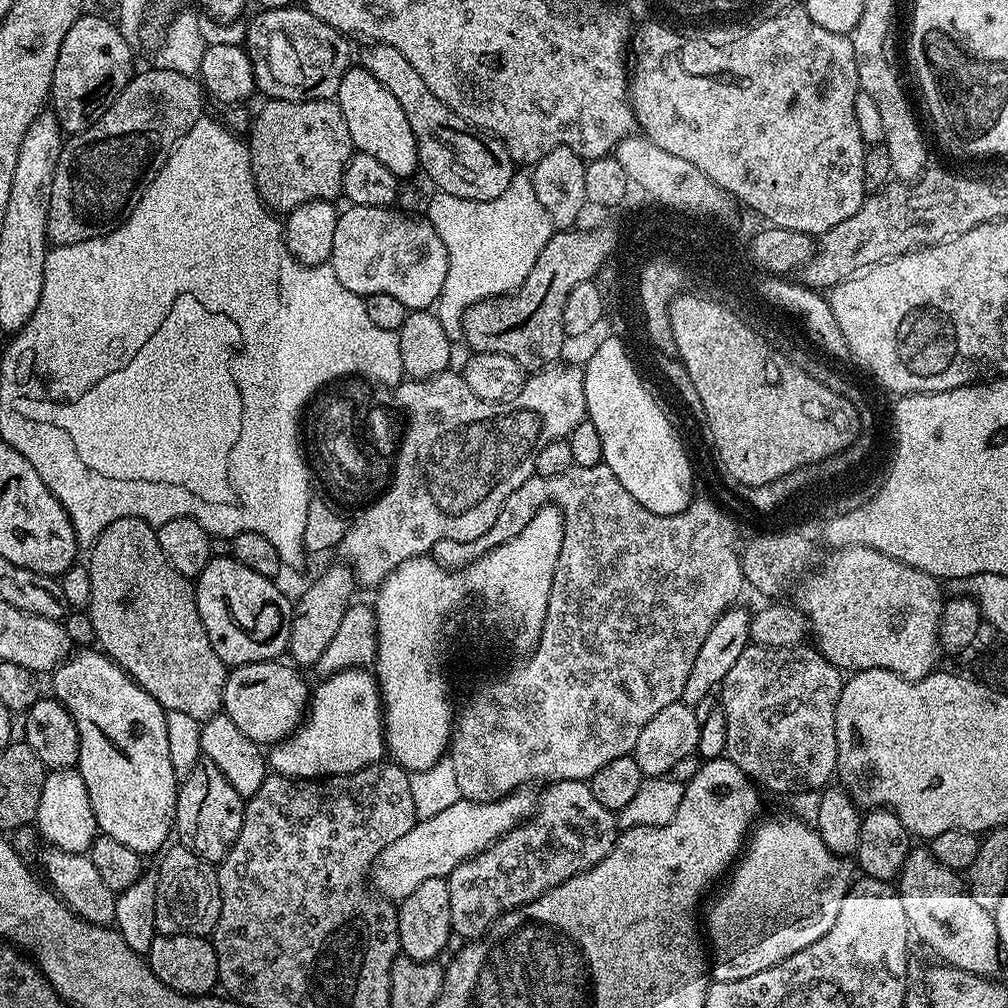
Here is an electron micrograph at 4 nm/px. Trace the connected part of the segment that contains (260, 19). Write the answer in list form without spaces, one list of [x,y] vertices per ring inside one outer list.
[[[303,6],[266,8],[257,13],[248,24],[246,43],[257,89],[274,100],[333,99],[353,63],[344,33],[314,18]]]

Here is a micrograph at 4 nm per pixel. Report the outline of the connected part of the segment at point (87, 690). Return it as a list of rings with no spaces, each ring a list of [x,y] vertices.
[[[80,650],[69,656],[51,673],[51,695],[70,710],[78,726],[80,762],[78,771],[86,782],[90,806],[94,806],[96,827],[103,835],[130,846],[148,858],[151,852],[159,853],[169,843],[176,823],[176,794],[178,781],[174,766],[170,766],[170,745],[166,742],[166,713],[153,696],[146,694],[116,661],[100,650]]]

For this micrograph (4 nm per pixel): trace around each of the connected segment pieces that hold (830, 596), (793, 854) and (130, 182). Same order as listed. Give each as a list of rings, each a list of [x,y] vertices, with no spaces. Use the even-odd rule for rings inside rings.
[[[853,546],[833,551],[831,555],[832,557],[825,562],[824,569],[821,572],[814,573],[805,582],[804,589],[800,592],[800,601],[798,601],[800,611],[804,613],[804,617],[808,620],[811,635],[813,637],[816,635],[815,647],[835,668],[841,669],[848,674],[870,670],[871,668],[881,668],[882,670],[890,670],[894,674],[898,674],[904,680],[921,680],[926,678],[937,667],[936,655],[941,655],[942,652],[940,625],[946,596],[940,593],[941,581],[935,576],[926,574],[909,564],[898,562],[894,558],[890,558],[873,548],[857,548]]]
[[[776,816],[773,820],[761,819],[753,827],[742,855],[731,869],[732,888],[728,888],[708,908],[708,928],[706,924],[706,944],[710,949],[710,976],[715,982],[738,982],[738,978],[750,978],[750,974],[758,974],[762,970],[770,970],[770,966],[780,964],[790,954],[798,954],[798,950],[806,950],[814,942],[818,942],[838,922],[838,910],[842,910],[842,902],[848,897],[848,888],[854,879],[854,864],[851,859],[834,854],[822,842],[820,833],[811,823],[799,820],[796,816]]]
[[[152,66],[149,72],[137,71],[101,120],[91,124],[85,132],[77,132],[65,139],[50,190],[49,241],[56,246],[86,242],[90,238],[106,236],[124,223],[128,213],[138,206],[142,194],[152,185],[162,166],[166,166],[176,141],[185,136],[190,126],[194,126],[194,122],[205,115],[204,100],[206,101],[206,93],[199,79],[159,66]]]

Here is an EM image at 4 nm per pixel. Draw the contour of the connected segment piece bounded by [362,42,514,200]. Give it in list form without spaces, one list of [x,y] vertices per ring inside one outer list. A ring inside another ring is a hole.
[[[372,42],[367,47],[362,66],[374,74],[374,78],[394,94],[394,98],[398,98],[398,106],[402,106],[410,130],[414,130],[420,168],[436,183],[435,187],[446,194],[454,194],[454,198],[498,198],[502,190],[510,186],[514,175],[508,147],[495,136],[467,124],[457,112],[451,112],[441,100],[434,98],[430,86],[422,82],[422,74],[418,74],[418,70],[414,70],[414,66],[410,66],[394,46]]]

